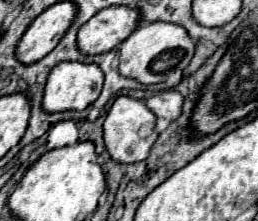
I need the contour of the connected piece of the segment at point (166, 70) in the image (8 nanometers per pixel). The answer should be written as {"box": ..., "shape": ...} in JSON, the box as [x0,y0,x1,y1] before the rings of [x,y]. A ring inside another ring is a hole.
{"box":[119,21,195,85],"shape":[[[155,21],[147,25],[139,25],[119,47],[119,73],[123,77],[137,79],[143,85],[149,83],[163,83],[169,79],[173,71],[183,71],[191,57],[195,55],[195,43],[191,41],[191,35],[175,23]]]}

